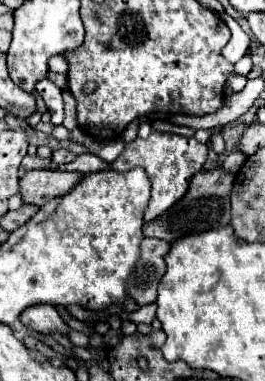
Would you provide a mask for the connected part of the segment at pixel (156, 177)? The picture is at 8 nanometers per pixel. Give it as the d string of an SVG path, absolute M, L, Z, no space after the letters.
M152 131L148 139L136 137L132 143L128 143L126 149L122 151L122 155L112 163L112 169L116 169L118 173L128 171L132 167L144 167L146 169L148 179L152 183L152 197L150 197L148 209L144 213L144 221L152 223L154 219L164 215L176 201L180 201L184 197L184 193L188 191L192 175L202 169L206 155L208 155L208 147L198 143L194 137L188 139L188 137L174 135L174 133Z

